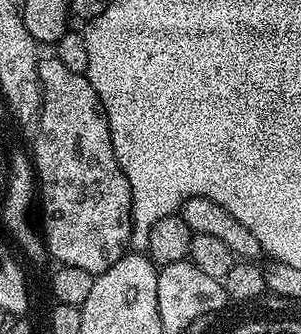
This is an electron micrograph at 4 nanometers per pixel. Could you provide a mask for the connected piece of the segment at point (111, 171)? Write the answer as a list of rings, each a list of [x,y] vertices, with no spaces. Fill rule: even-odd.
[[[56,56],[42,57],[37,67],[41,85],[41,112],[35,123],[37,139],[33,142],[31,157],[36,185],[39,187],[41,222],[45,225],[44,244],[48,257],[54,263],[83,268],[83,272],[91,272],[96,276],[107,272],[107,268],[116,264],[129,250],[129,237],[133,231],[131,184],[127,184],[121,162],[115,160],[109,121],[89,79],[79,72],[71,72],[71,68],[66,68]]]

